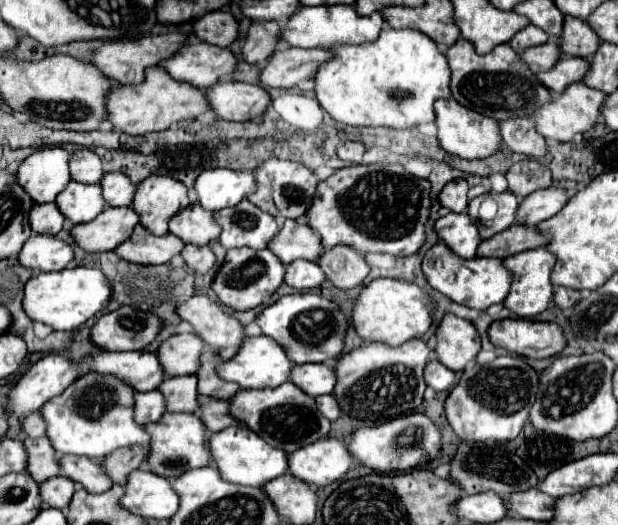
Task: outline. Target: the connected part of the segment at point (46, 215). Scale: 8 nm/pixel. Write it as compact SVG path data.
M42 203L36 205L30 213L30 227L34 227L34 233L42 235L56 235L62 231L64 215L58 211L56 203Z

